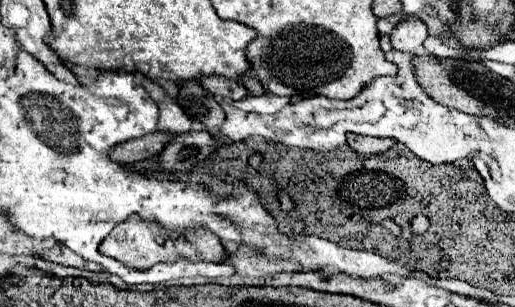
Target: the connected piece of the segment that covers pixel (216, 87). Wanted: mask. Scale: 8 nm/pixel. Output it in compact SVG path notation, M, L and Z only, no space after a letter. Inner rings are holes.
M209 76L203 78L199 82L203 88L207 88L207 92L211 92L215 98L231 98L231 100L241 100L247 96L245 86L229 80L229 78L221 78L221 76Z

